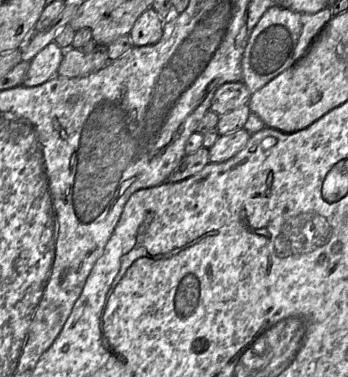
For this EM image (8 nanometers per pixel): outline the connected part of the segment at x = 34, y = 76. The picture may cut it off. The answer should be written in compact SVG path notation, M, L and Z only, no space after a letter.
M55 41L50 42L30 61L30 67L22 85L38 86L57 75L66 50Z

